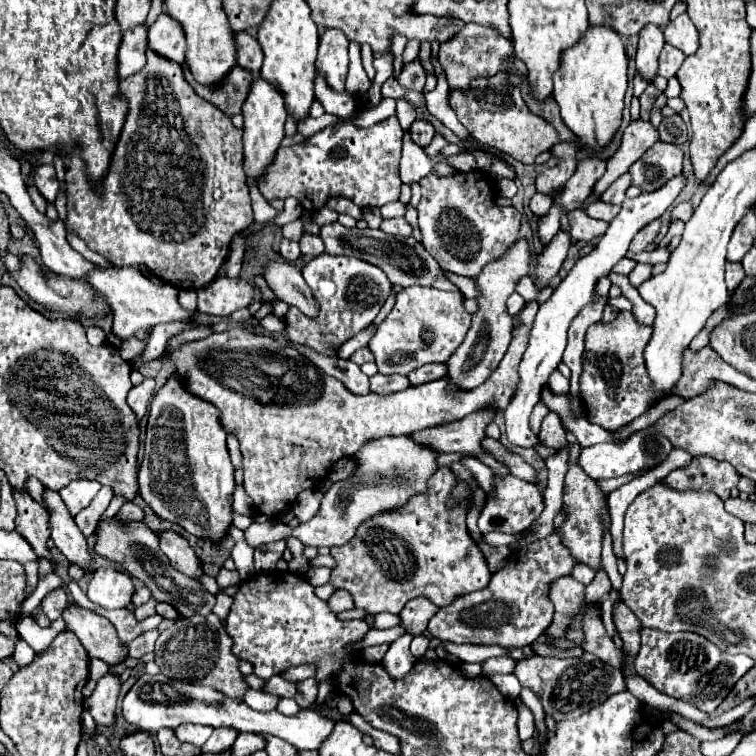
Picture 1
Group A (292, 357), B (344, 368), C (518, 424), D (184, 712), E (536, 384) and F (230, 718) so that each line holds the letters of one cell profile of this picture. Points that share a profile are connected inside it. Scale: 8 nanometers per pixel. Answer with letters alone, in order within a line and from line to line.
A
B
C E
D F

